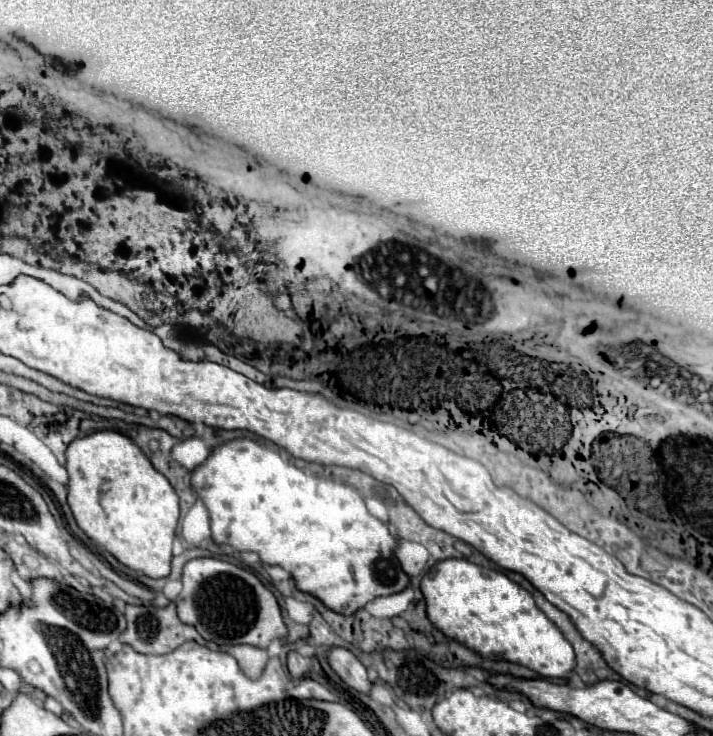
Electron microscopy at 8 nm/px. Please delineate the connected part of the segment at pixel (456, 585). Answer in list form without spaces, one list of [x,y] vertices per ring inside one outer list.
[[[445,559],[431,567],[421,581],[431,623],[447,637],[471,647],[483,657],[521,663],[543,677],[565,679],[573,673],[577,659],[571,643],[545,619],[533,597],[507,575],[479,567],[467,559]]]

